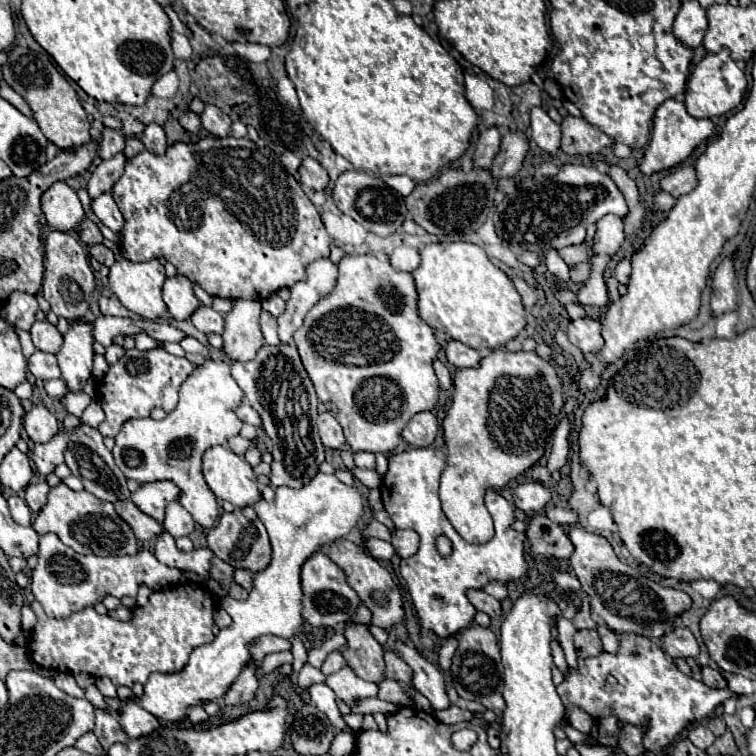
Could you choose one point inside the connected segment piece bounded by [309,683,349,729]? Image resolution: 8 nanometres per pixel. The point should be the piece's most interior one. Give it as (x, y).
(324, 699)

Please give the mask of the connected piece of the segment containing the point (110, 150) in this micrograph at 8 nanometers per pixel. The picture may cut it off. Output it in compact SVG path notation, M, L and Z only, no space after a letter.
M105 127L103 129L103 139L99 143L99 157L109 159L115 153L123 151L123 147L125 147L125 137L119 131L113 131L113 129Z

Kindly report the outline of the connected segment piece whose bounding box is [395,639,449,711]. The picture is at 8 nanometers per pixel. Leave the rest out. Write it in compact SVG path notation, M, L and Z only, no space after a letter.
M397 641L397 655L413 669L413 687L419 689L433 705L433 711L441 711L449 707L449 699L445 695L445 681L439 669L429 663L429 659L415 647L407 645L405 641Z

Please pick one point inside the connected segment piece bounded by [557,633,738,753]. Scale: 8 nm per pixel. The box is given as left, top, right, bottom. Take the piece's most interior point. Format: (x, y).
(651, 692)

